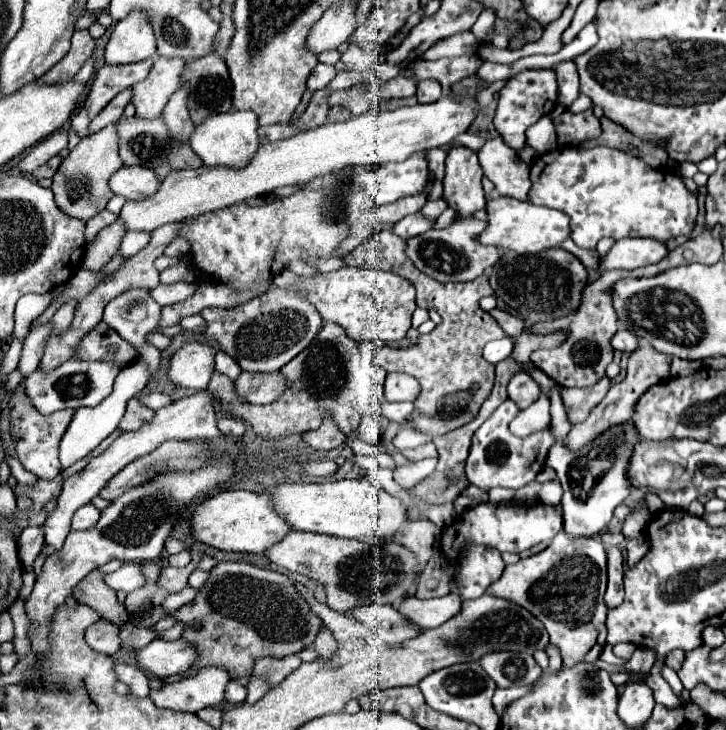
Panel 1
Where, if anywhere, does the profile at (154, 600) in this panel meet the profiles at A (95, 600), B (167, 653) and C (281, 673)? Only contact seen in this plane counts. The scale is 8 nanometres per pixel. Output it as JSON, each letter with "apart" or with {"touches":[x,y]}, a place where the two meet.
{"A":{"touches":[126,609]},"B":"apart","C":"apart"}

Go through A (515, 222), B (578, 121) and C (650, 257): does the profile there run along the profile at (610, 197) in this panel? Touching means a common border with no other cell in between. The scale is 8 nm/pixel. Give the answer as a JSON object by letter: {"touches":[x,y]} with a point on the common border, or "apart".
{"A":{"touches":[556,209]},"B":{"touches":[567,147]},"C":{"touches":[642,237]}}

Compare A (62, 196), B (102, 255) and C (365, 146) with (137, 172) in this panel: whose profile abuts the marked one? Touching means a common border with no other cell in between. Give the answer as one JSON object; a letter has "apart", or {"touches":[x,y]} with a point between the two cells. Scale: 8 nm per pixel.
{"A":{"touches":[110,178]},"B":"apart","C":{"touches":[147,195]}}

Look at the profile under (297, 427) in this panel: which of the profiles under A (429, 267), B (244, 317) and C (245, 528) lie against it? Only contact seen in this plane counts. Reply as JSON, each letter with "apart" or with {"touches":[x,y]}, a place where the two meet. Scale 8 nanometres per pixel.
{"A":"apart","B":{"touches":[303,349]},"C":"apart"}

